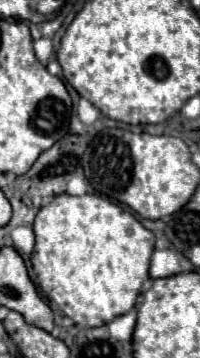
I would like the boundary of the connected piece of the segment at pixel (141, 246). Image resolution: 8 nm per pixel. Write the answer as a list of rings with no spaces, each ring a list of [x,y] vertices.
[[[60,194],[36,214],[34,234],[36,248],[32,252],[32,268],[40,280],[40,288],[48,300],[58,304],[76,326],[104,326],[116,316],[122,316],[134,308],[142,292],[142,284],[148,280],[150,256],[154,252],[154,234],[146,230],[130,212],[100,196]]]

